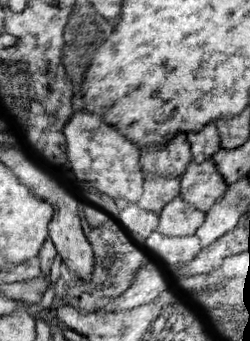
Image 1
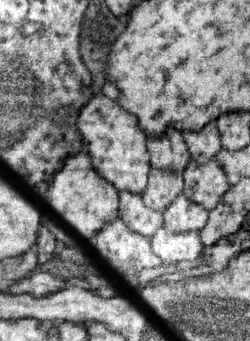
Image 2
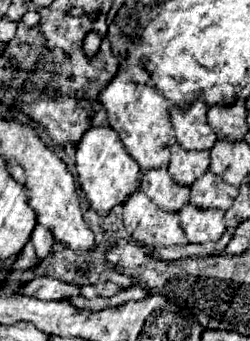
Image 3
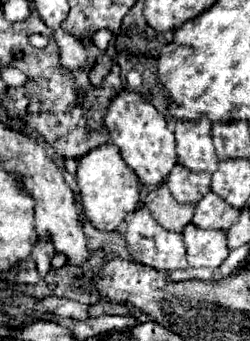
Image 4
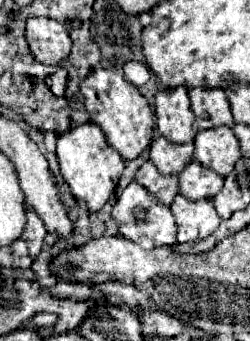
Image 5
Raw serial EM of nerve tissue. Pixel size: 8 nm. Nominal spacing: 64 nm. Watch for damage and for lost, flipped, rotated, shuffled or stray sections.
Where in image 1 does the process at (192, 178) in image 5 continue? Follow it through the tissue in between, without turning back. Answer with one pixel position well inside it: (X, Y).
(177, 220)

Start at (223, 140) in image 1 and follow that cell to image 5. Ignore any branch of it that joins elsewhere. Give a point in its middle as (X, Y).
(246, 102)

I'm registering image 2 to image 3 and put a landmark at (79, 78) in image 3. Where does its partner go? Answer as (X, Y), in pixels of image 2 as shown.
(50, 99)

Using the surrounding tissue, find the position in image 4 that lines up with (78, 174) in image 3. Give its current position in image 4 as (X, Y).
(80, 197)

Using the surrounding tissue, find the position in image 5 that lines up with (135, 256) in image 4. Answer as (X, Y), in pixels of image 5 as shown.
(124, 238)

